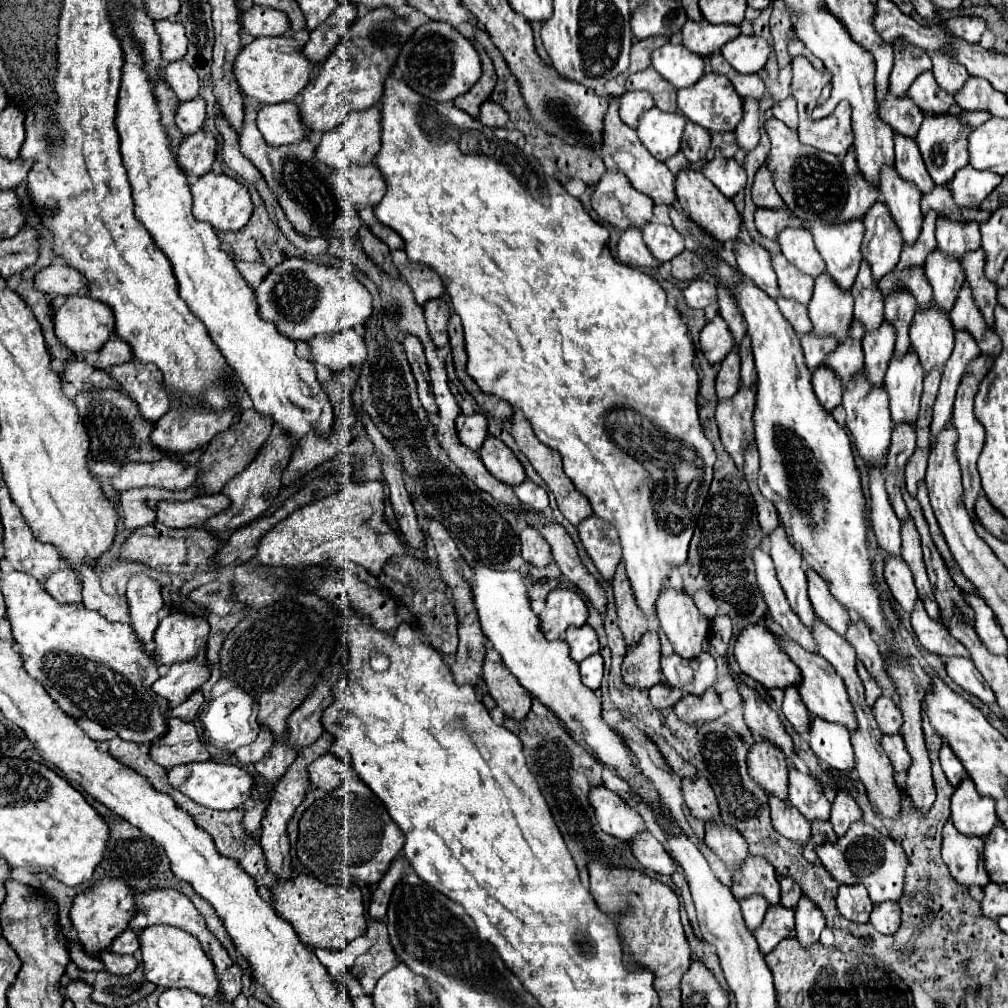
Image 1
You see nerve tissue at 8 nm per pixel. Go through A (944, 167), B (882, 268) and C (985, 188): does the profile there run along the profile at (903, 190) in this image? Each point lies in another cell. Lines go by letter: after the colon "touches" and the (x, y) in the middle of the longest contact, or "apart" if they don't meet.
A: apart
B: touches (894, 223)
C: apart

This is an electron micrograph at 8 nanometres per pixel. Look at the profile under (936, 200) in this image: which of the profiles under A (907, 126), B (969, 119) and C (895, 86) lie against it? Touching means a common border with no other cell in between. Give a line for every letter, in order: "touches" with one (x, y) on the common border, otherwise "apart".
A: apart
B: apart
C: apart

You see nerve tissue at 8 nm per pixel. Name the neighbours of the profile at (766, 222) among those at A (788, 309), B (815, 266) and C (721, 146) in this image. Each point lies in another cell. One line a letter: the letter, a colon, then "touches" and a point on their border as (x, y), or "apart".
A: apart
B: touches (786, 228)
C: apart

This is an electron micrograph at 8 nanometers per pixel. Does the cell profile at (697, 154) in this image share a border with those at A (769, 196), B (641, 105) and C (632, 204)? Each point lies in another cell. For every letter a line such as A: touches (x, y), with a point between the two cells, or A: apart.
A: apart
B: apart
C: apart

